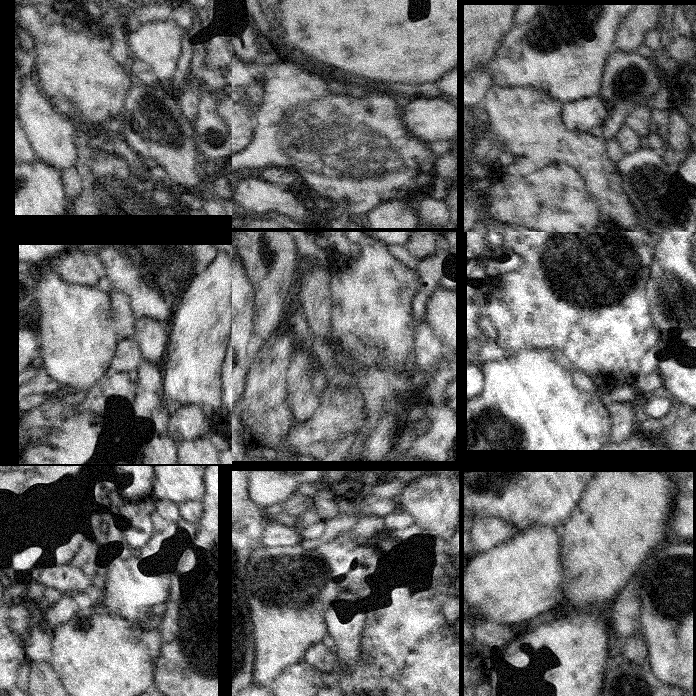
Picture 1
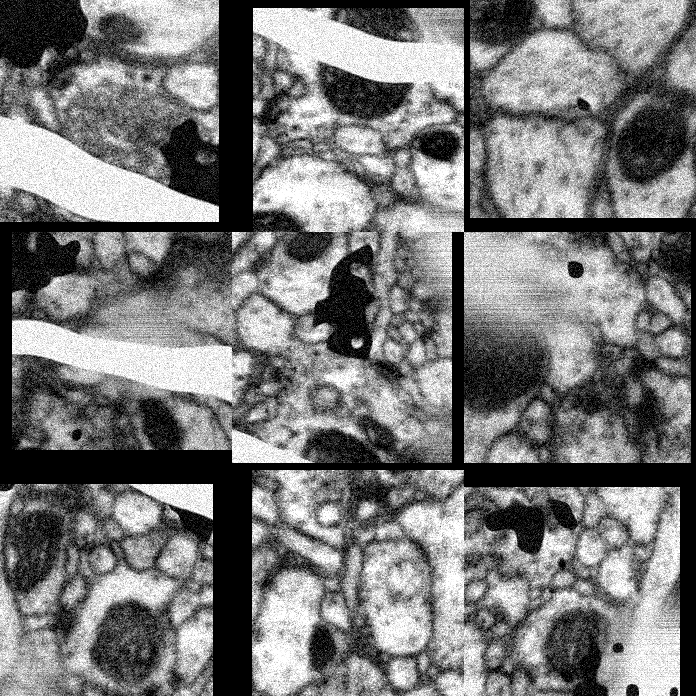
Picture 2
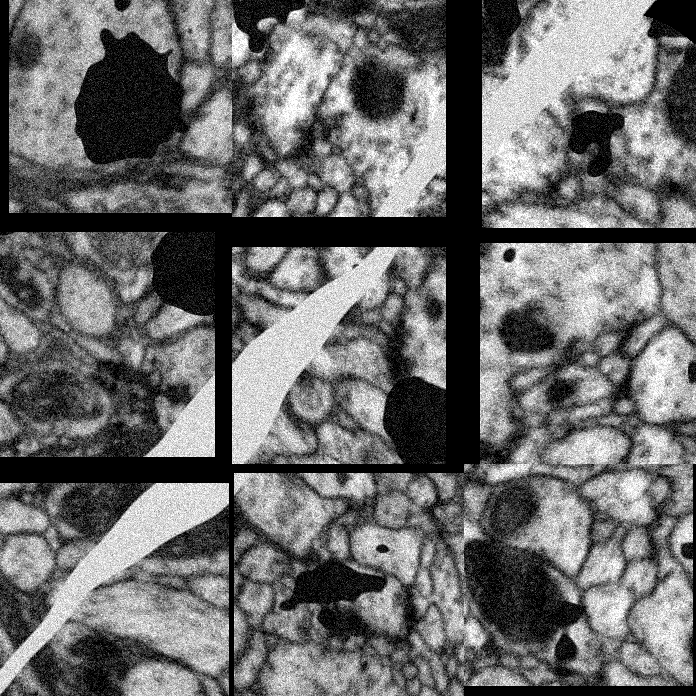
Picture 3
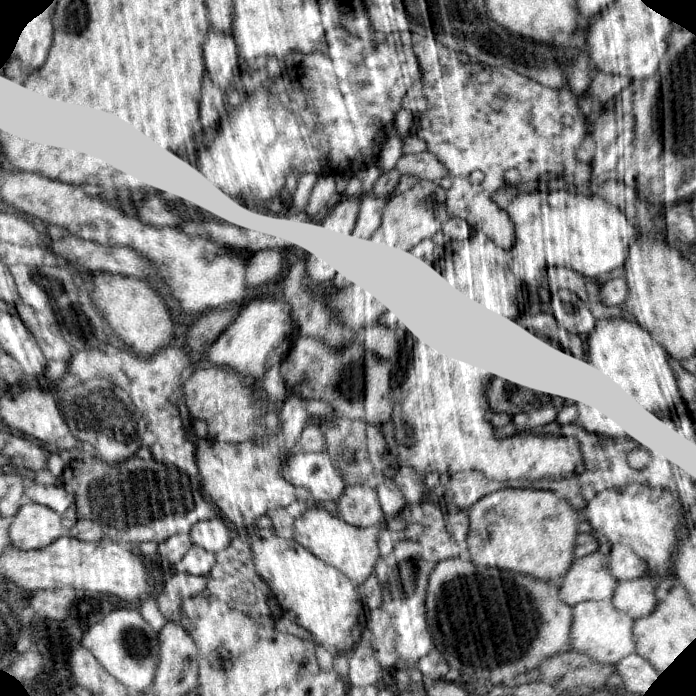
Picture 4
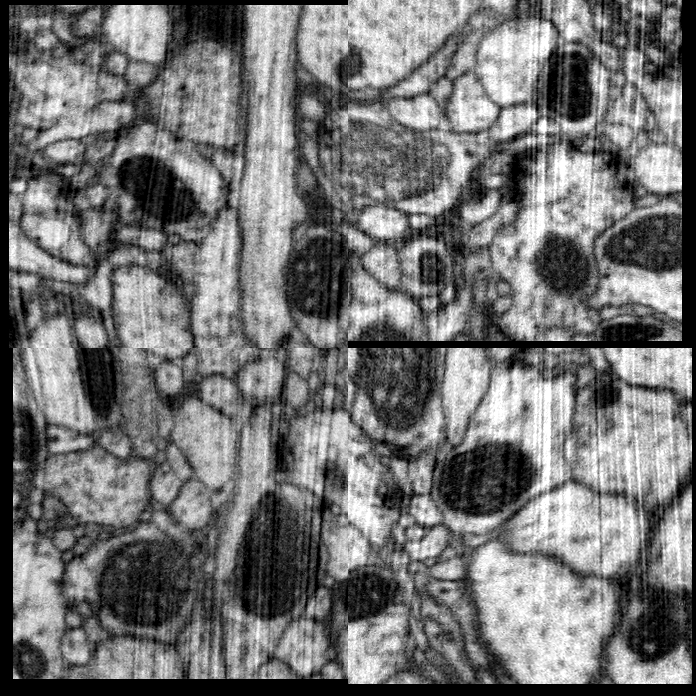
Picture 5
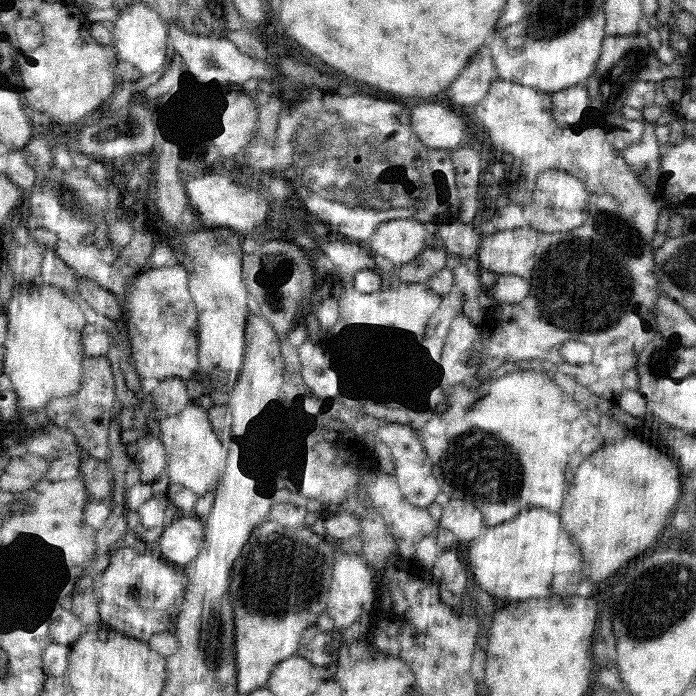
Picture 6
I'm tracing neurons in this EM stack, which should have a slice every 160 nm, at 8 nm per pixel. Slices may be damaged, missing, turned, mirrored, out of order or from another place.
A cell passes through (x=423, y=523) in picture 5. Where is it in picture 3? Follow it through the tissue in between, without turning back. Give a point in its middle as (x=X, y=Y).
(x=636, y=339)

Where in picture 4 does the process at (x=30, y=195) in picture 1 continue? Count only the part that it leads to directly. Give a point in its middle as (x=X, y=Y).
(x=35, y=529)

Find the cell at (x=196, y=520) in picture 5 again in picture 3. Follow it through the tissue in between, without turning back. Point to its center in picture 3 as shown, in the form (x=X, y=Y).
(x=447, y=593)

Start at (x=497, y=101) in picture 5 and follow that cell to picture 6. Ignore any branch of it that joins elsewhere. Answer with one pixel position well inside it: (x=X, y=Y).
(x=556, y=46)

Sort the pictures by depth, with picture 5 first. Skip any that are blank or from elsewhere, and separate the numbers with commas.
5, 2, 6, 1, 3, 4

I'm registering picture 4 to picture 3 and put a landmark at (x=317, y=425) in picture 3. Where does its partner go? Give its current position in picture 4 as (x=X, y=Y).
(x=305, y=422)

